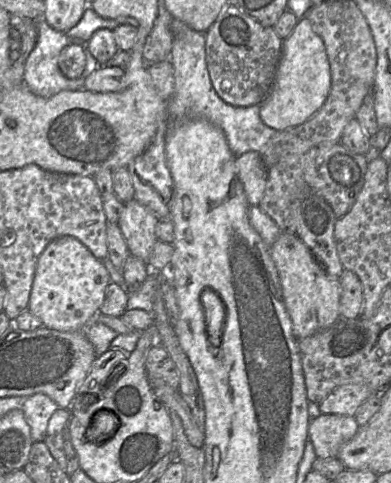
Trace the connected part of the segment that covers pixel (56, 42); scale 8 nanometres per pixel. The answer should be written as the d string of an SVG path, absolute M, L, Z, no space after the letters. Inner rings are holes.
M44 19L36 20L38 30L38 38L35 47L28 55L24 64L24 84L35 95L40 97L51 97L63 90L80 90L84 89L85 79L99 67L97 60L92 56L88 49L88 41L78 38L73 38L67 35L66 32L60 32L53 29ZM70 44L77 44L82 47L86 57L86 65L83 73L76 79L66 78L58 67L58 58L63 48Z

